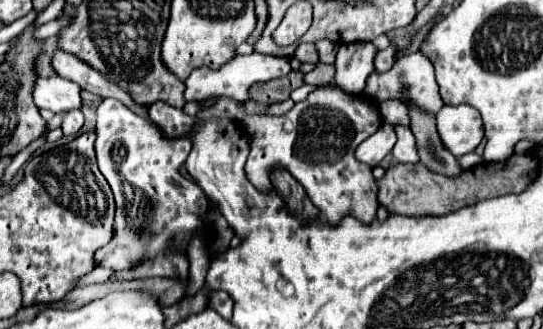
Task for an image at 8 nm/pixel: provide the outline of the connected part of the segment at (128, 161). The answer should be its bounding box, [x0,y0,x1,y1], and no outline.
[95,99,211,271]

